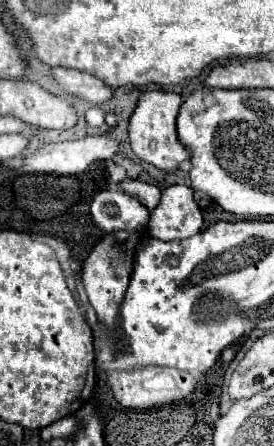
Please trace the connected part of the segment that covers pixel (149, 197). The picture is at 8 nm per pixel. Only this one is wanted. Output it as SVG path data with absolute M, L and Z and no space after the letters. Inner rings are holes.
M126 180L126 182L120 182L120 186L124 190L128 190L130 194L136 194L136 198L140 198L148 210L154 210L158 200L160 200L160 190L152 184L138 182L138 180Z

